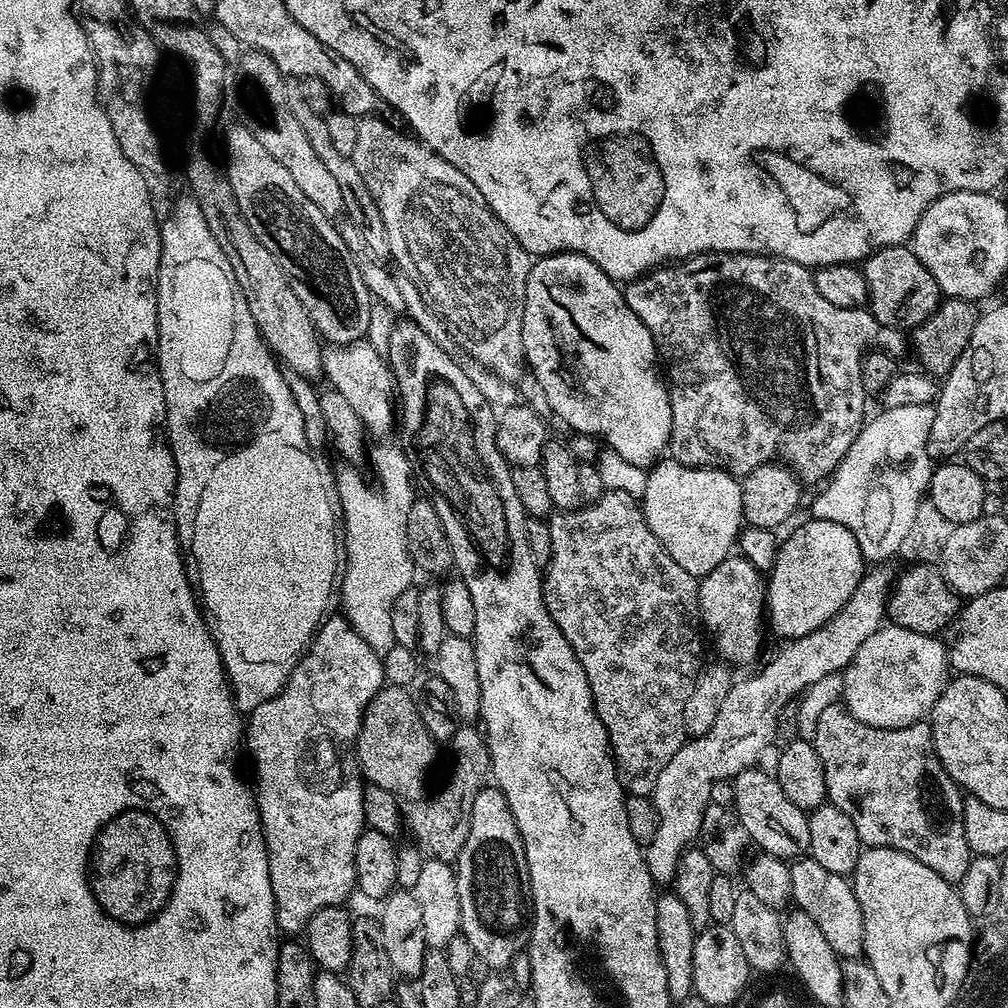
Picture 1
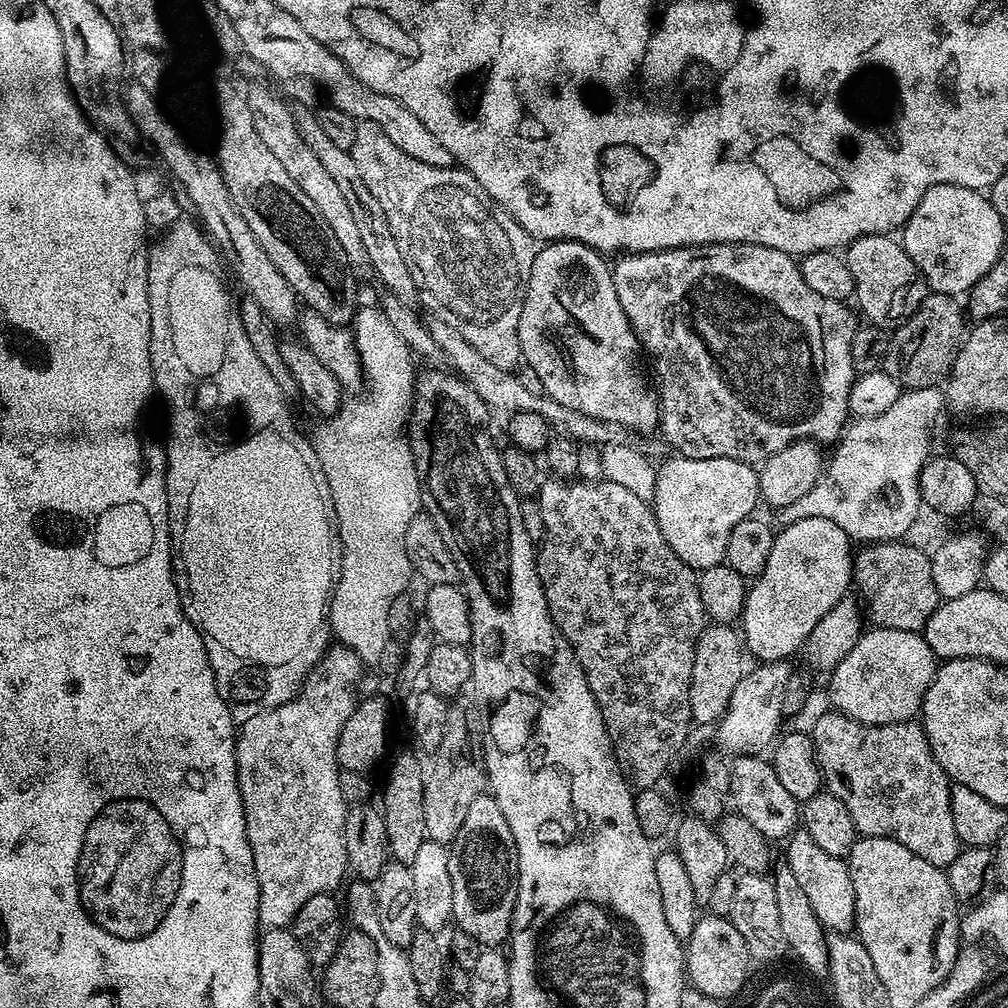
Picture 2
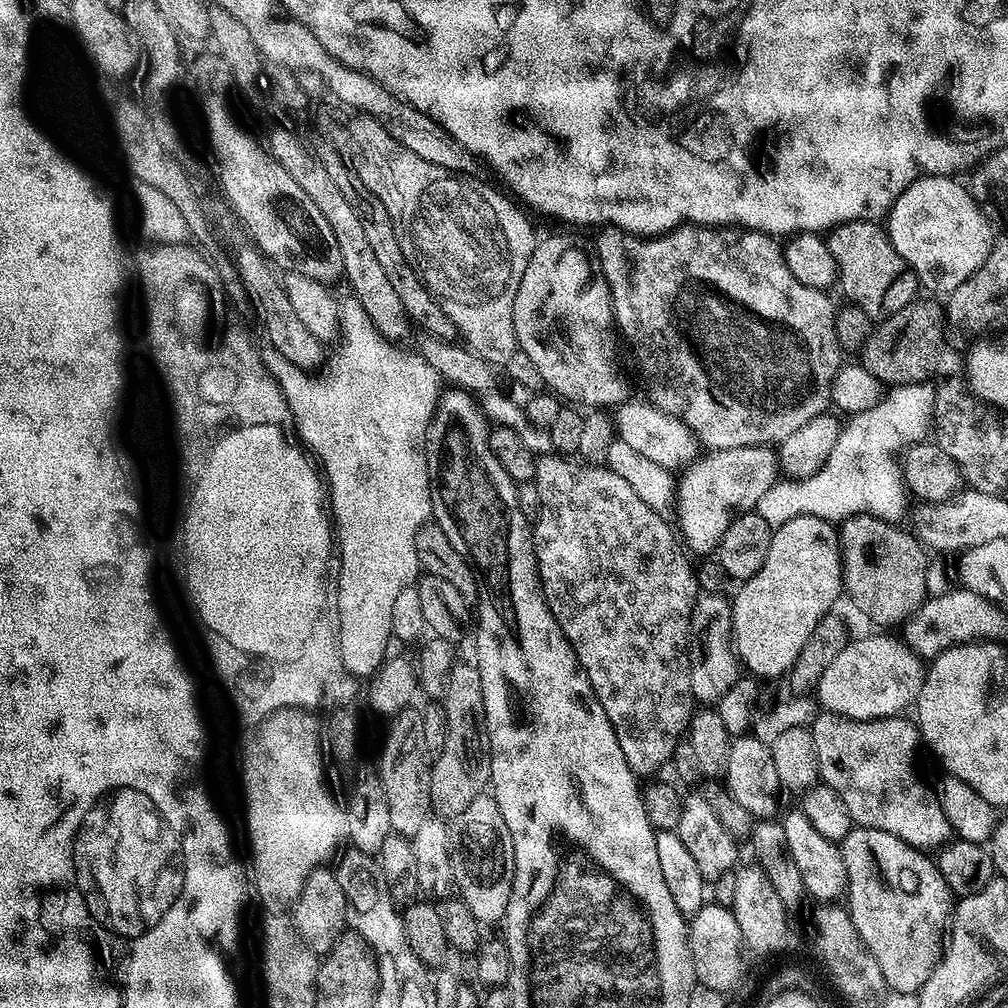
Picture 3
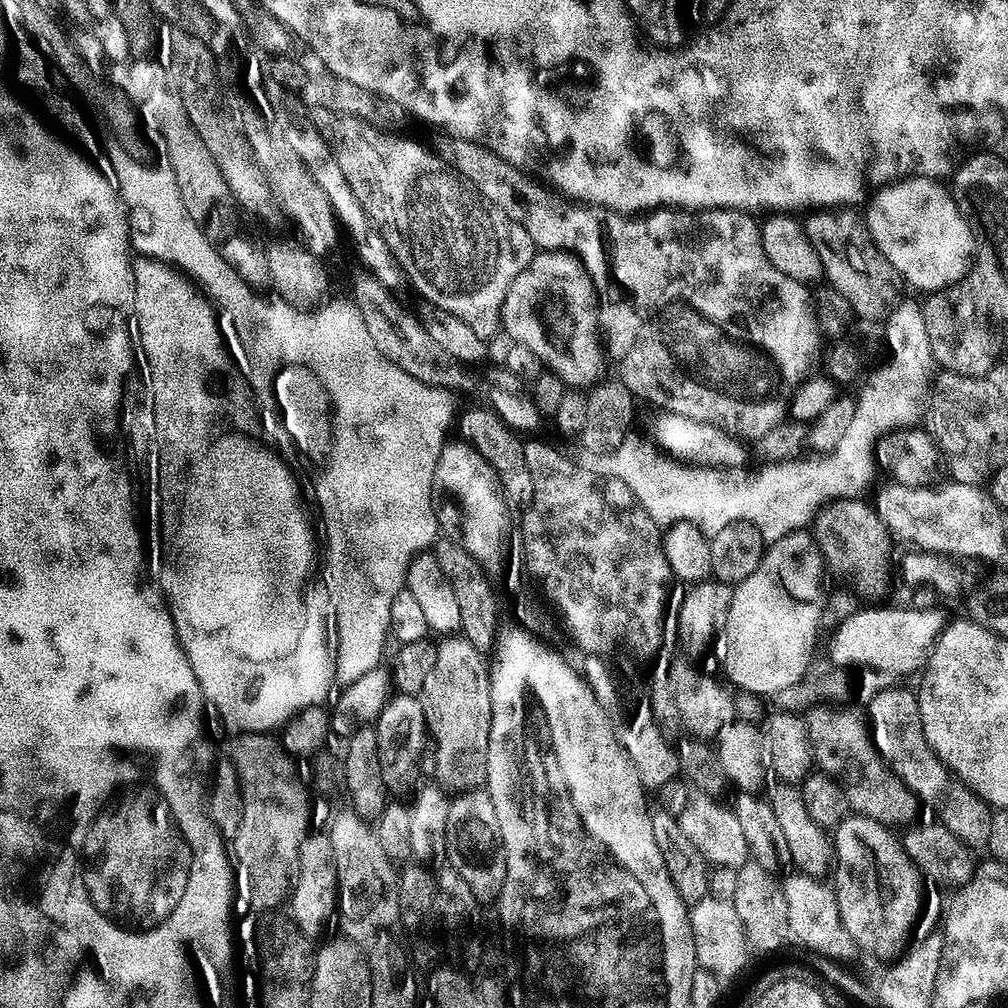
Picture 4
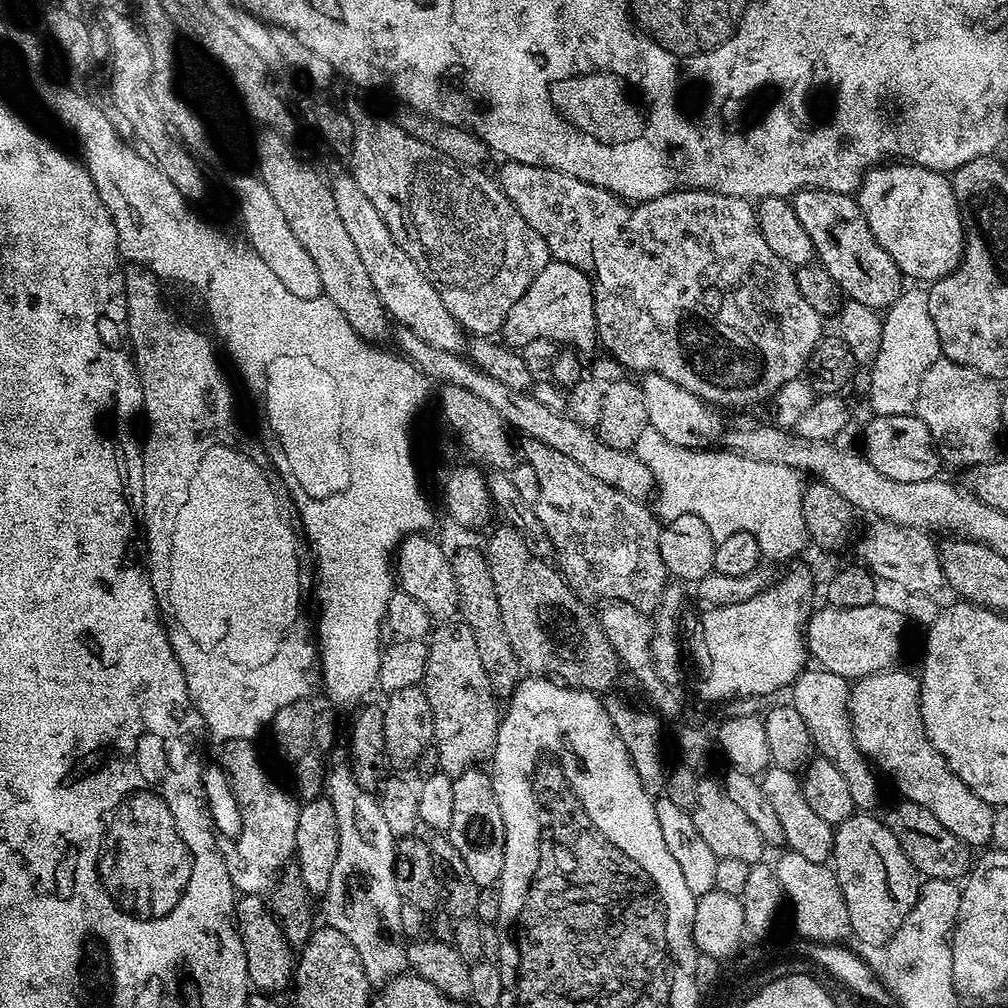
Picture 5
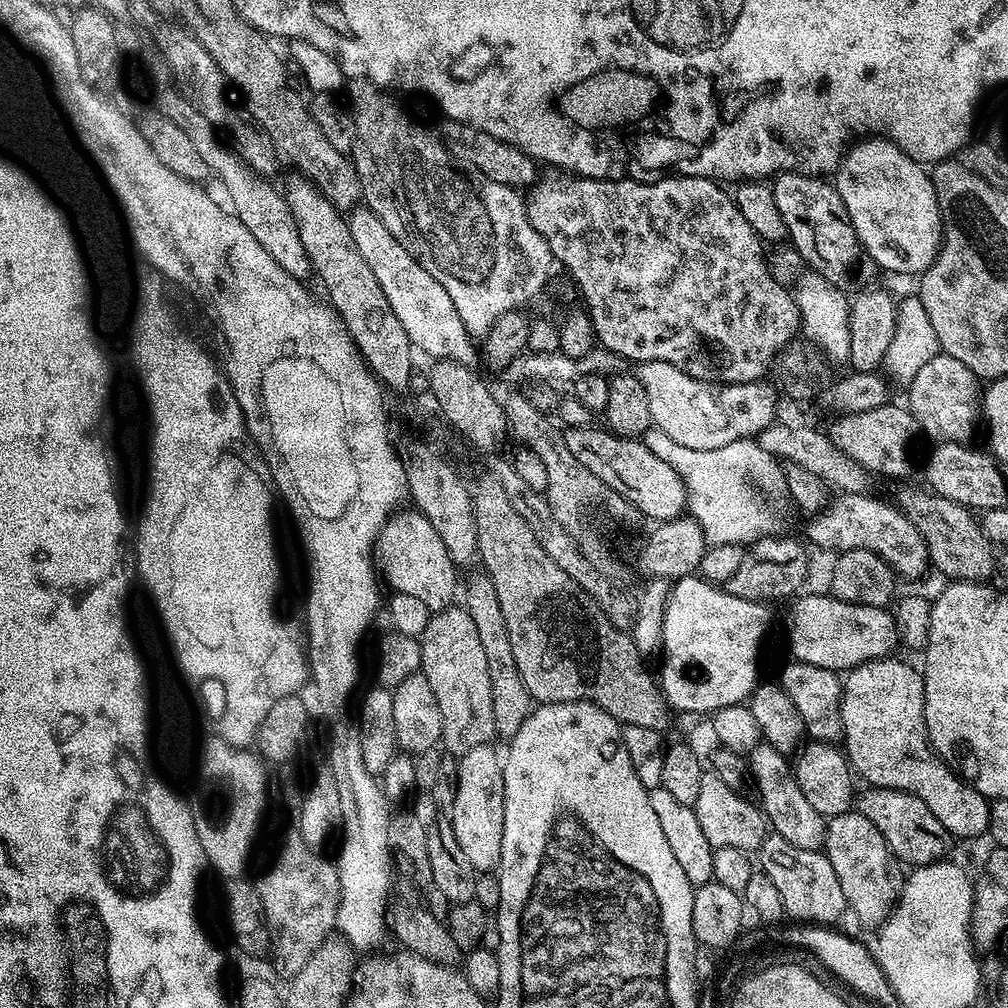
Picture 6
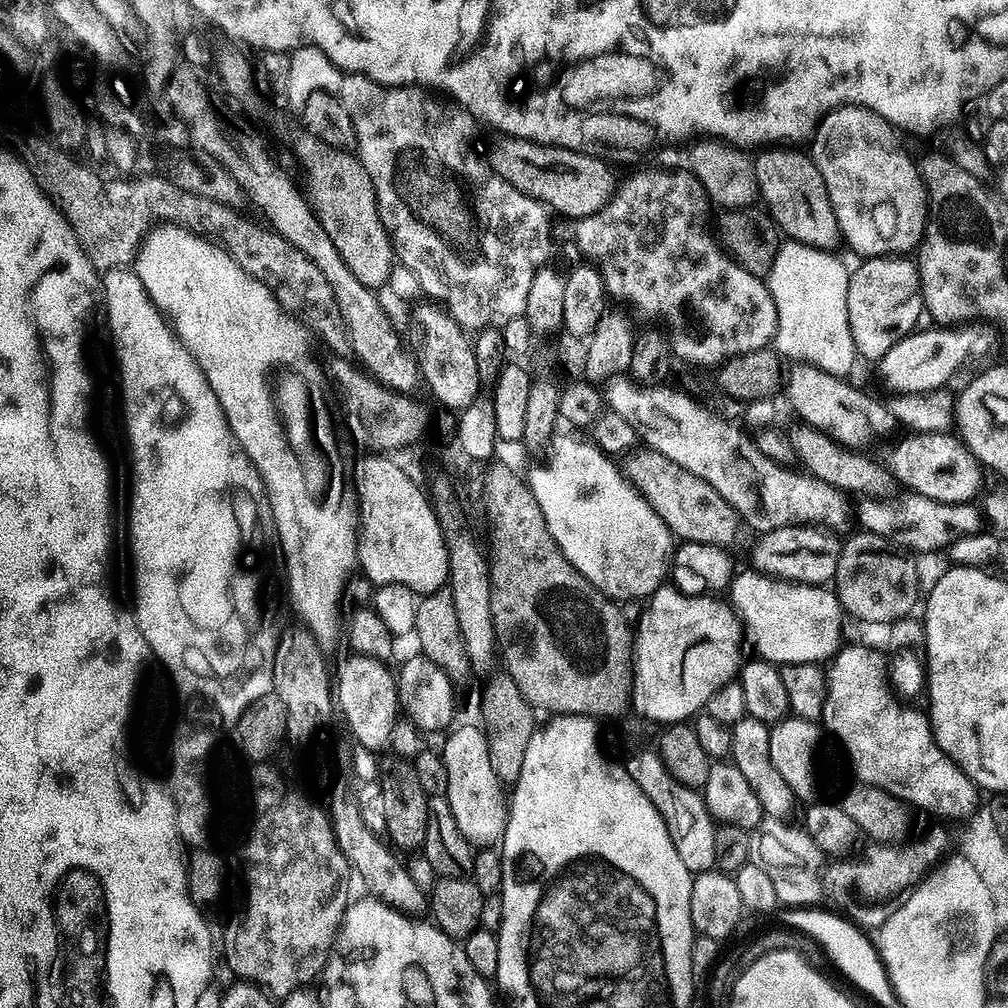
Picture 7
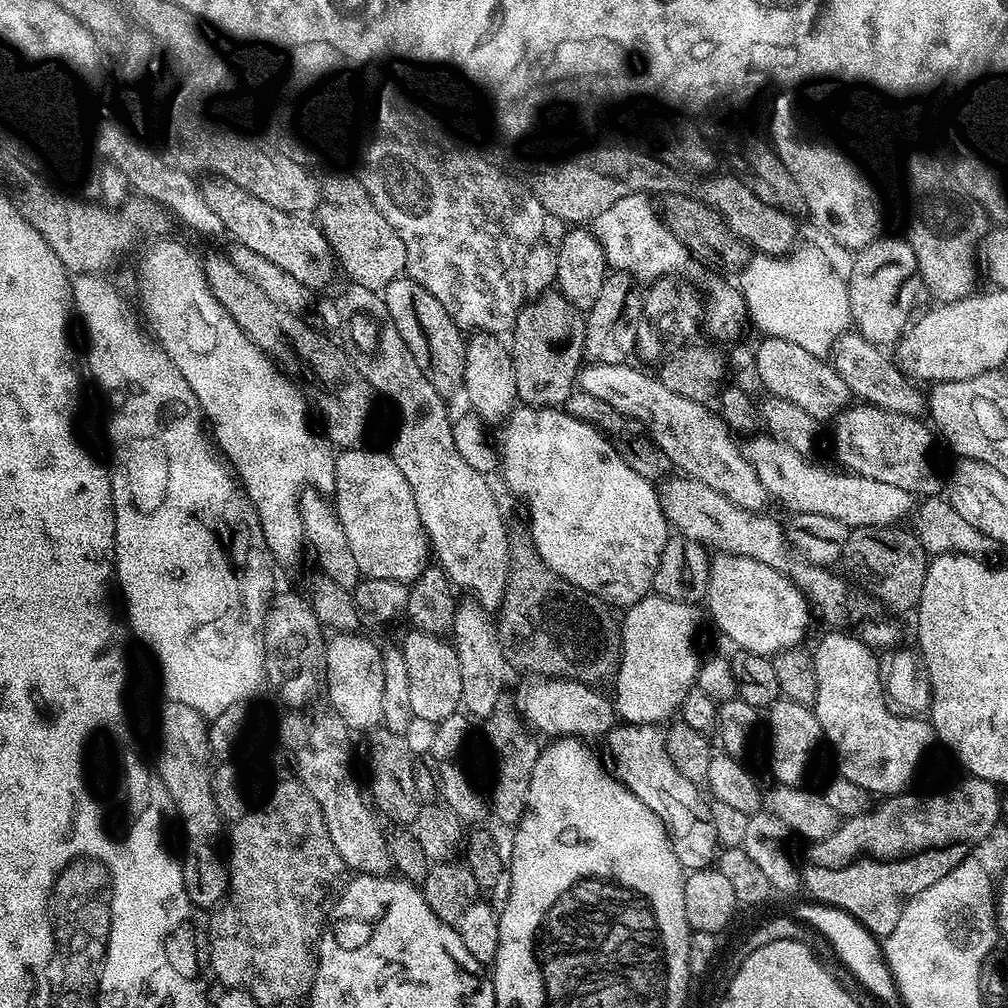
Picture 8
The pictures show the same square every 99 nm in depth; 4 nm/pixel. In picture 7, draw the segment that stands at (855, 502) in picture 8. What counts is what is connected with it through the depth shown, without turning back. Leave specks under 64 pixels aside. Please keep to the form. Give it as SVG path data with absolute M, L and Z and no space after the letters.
M901 495L890 500L861 499L859 525L863 531L885 536L889 542L913 553L947 549L950 543L948 528L956 536L975 536L981 531L982 512L979 507L975 508L977 506L975 503L947 504L934 502L925 496L904 495L908 496Z

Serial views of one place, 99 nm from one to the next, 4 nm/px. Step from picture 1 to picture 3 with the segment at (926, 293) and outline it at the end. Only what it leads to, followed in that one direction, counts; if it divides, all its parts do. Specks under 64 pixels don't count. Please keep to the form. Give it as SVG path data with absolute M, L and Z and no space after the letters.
M847 220L844 224L838 224L831 229L827 233L826 239L830 246L830 254L834 254L838 288L848 295L847 299L851 303L861 307L873 322L886 320L888 317L898 314L898 310L902 310L907 304L917 299L916 272L905 262L902 254L898 254L898 250L894 250L887 231L877 221Z

